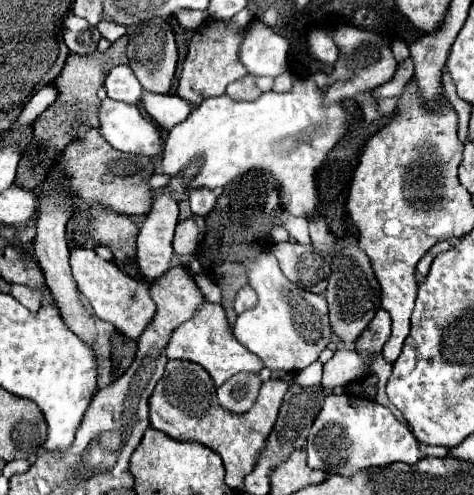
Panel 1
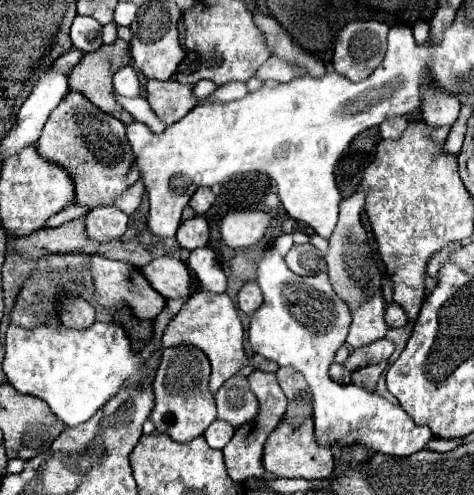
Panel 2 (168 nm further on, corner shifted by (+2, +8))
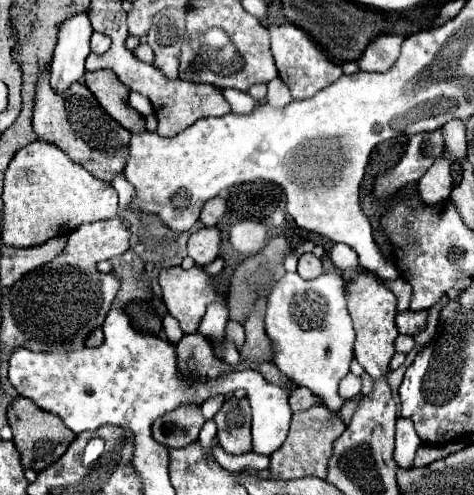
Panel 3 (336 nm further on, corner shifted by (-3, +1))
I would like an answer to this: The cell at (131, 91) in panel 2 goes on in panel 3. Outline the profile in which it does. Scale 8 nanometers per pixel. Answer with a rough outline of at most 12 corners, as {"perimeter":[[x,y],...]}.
{"perimeter":[[139,93],[129,95],[129,103],[141,115],[153,115],[153,105]]}

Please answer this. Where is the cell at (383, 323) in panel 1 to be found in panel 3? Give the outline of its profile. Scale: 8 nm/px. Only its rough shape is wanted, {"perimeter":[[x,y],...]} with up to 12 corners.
{"perimeter":[[403,311],[397,329],[417,335],[425,329],[427,311]]}

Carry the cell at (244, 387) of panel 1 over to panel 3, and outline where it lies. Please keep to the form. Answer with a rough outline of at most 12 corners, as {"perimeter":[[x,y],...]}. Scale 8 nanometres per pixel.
{"perimeter":[[225,399],[213,421],[227,453],[251,451],[251,407]]}

